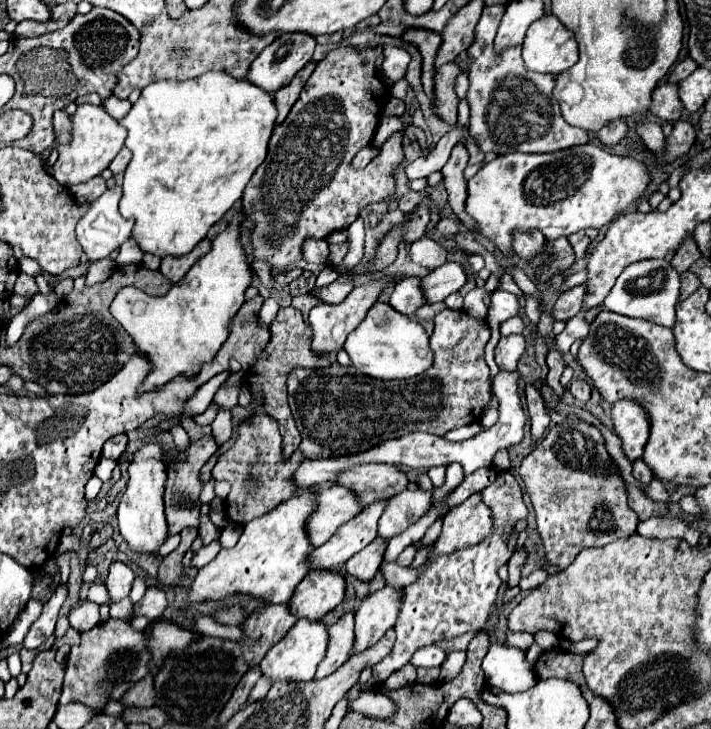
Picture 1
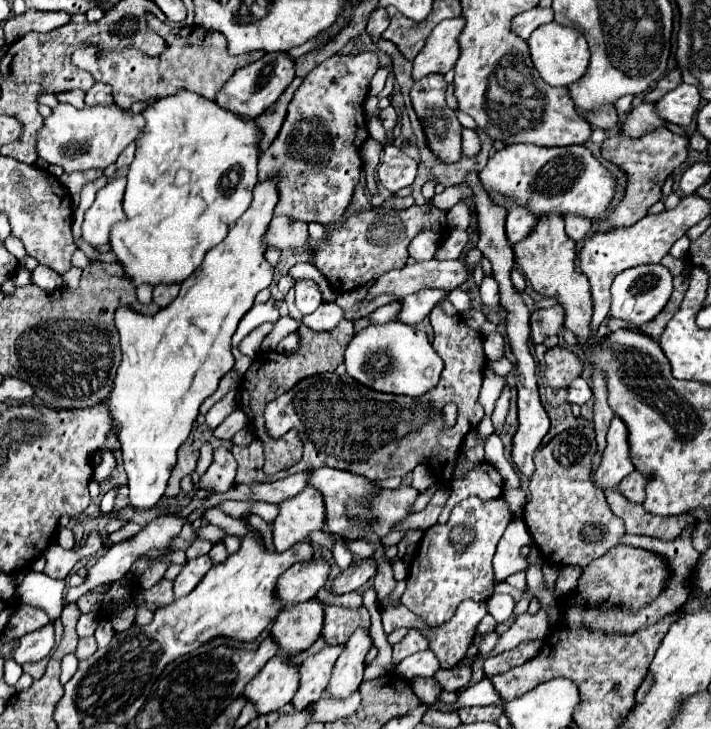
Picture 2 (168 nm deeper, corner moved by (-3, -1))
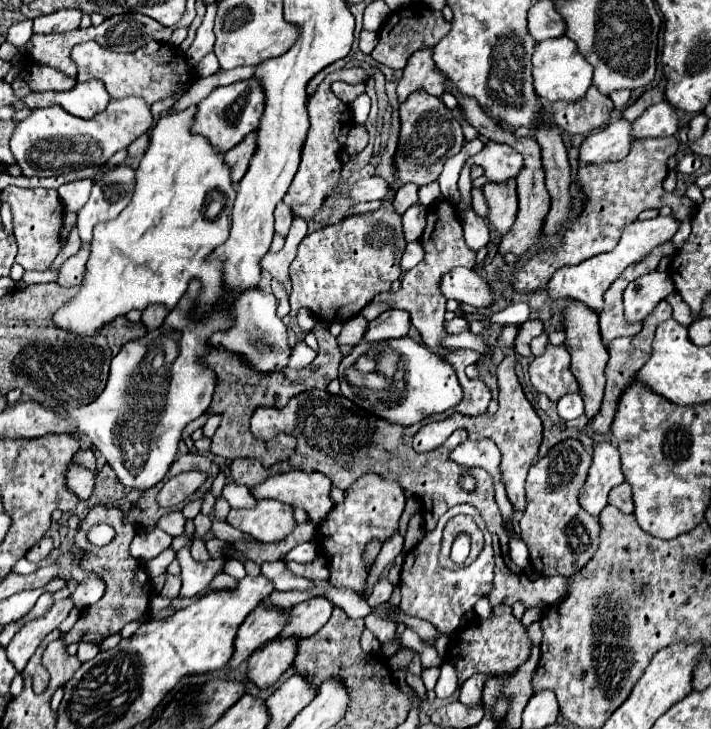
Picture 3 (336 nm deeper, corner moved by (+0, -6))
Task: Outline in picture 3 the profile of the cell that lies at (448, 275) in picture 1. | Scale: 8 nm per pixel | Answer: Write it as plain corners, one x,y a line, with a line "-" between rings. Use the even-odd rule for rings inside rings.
391,309
381,313
377,319
369,323
369,331
365,333
365,341
383,341
383,339
397,339
405,337
411,327
409,311
405,309

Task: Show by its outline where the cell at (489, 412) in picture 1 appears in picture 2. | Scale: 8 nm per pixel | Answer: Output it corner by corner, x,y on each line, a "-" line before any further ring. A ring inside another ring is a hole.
492,276
482,278
480,294
482,294
482,302
484,302
486,308
496,308
498,306
498,284
496,284
496,280

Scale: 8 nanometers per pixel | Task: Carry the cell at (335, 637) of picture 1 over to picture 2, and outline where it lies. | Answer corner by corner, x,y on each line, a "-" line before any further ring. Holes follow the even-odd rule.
328,646
300,664
300,686
292,698
294,710
304,710
308,704
324,696
328,678
332,674
332,666
340,652
342,646

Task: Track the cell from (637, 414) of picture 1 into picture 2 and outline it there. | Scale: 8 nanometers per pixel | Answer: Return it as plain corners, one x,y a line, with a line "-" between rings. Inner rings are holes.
618,416
608,428
606,442
608,444
602,454
602,462
592,474
592,484
604,492
614,490
620,484
620,480
634,470
628,452
628,430

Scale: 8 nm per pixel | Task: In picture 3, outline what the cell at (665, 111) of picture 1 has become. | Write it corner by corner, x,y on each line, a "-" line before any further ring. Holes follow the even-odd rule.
617,119
605,125
601,131
591,133
583,145
579,163
605,163
621,161
627,157
633,143
633,123
627,119

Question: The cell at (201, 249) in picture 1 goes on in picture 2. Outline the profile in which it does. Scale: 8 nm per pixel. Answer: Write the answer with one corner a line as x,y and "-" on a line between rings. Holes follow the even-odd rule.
160,284
160,286
156,286
156,288
154,288
152,302
154,302
156,306
164,308
164,306
168,306
168,304
178,296
178,290
180,290
180,284
170,284
170,286

